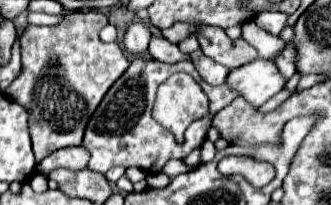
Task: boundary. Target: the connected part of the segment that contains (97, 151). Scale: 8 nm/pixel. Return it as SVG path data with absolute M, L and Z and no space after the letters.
M135 58L129 64L129 70L125 70L125 74L109 88L109 92L105 94L105 98L101 100L99 108L95 110L93 118L87 124L83 146L91 152L89 170L107 172L113 166L123 166L123 168L135 166L135 168L139 168L143 172L149 172L149 170L151 172L161 172L161 168L169 160L173 160L173 158L181 158L183 160L193 148L201 146L201 142L207 136L207 130L211 128L209 126L211 124L209 118L195 120L185 130L183 142L177 142L173 138L173 134L167 132L151 116L151 108L153 108L159 84L165 82L175 72L187 72L203 86L205 94L209 96L209 110L211 112L217 112L217 110L225 108L229 102L233 102L237 98L237 90L229 90L227 82L223 82L221 86L209 86L209 84L201 82L201 76L197 74L197 70L193 68L193 64L189 60L181 60L177 64L165 64L165 62L157 62L157 60Z

